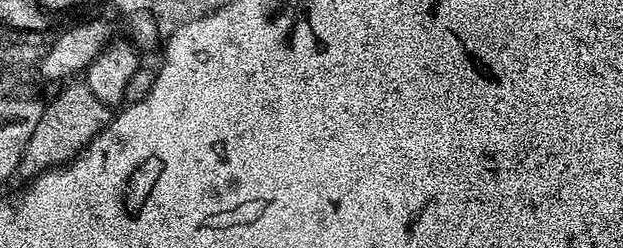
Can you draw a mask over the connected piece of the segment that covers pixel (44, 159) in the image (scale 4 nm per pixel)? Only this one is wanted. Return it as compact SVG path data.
M85 84L66 86L51 102L47 101L42 108L40 124L32 131L32 140L24 148L24 156L20 167L26 176L37 176L46 170L53 170L66 165L76 155L86 149L91 140L103 130L112 117L111 107L105 106Z

